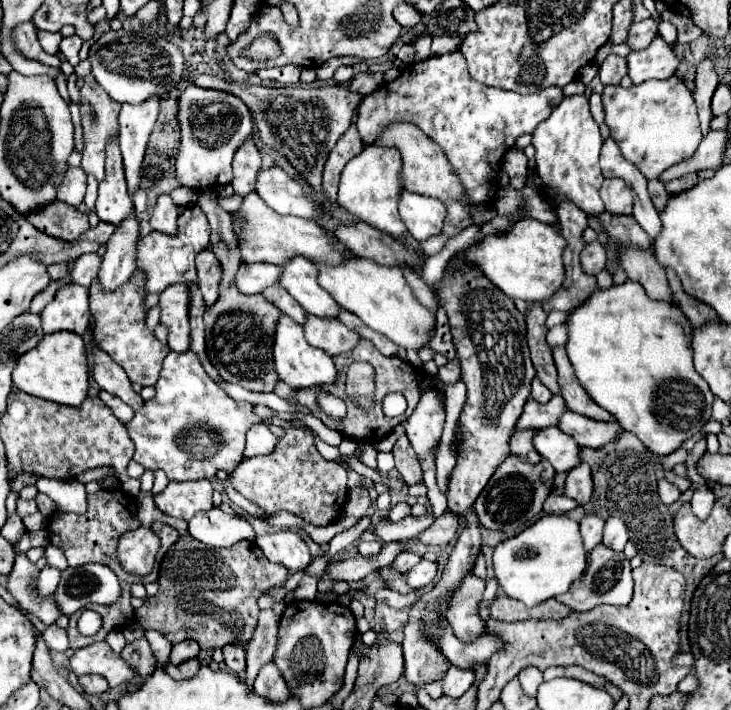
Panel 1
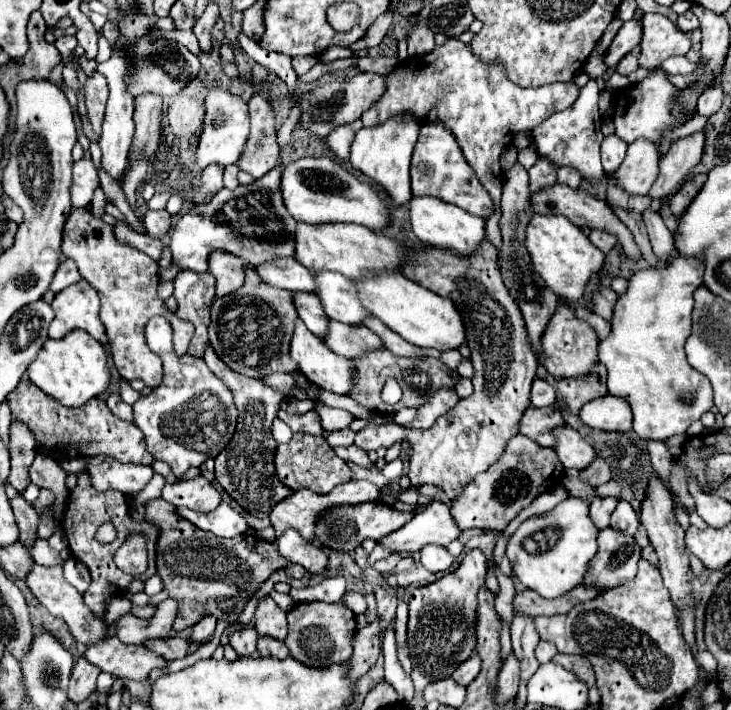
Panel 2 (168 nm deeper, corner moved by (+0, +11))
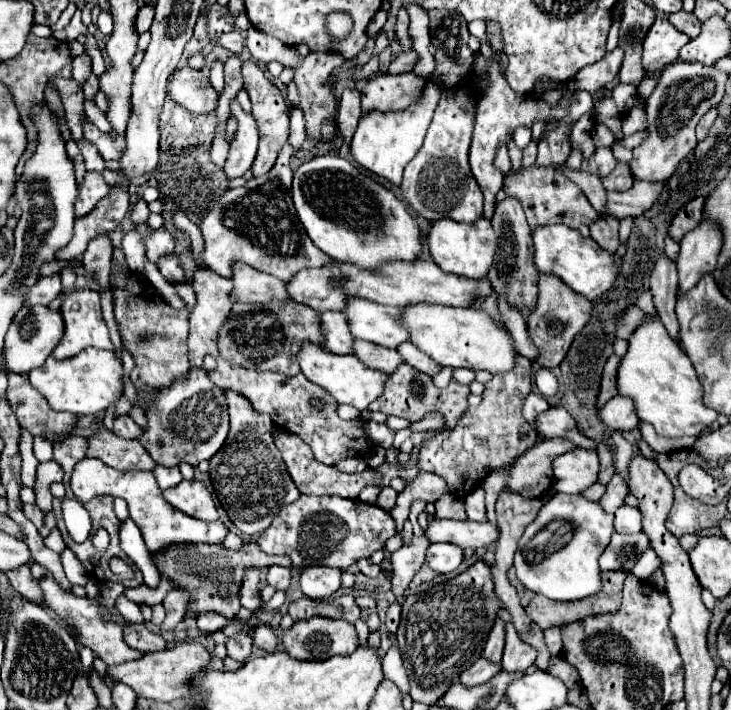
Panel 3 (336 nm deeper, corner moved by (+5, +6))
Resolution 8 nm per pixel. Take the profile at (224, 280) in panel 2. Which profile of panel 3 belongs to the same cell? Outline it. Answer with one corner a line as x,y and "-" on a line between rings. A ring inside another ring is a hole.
237,264
233,268
233,302
285,302
291,300
287,294
287,282
281,282
279,278
273,278
269,274
261,274
259,270
253,270
251,266

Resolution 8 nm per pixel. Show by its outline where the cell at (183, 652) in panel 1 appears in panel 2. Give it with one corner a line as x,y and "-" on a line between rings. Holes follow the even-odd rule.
204,617
202,621
198,621
198,623
192,627
190,641
192,641
192,643
196,643
196,645
206,643
206,641
214,635
214,627
216,627
214,617

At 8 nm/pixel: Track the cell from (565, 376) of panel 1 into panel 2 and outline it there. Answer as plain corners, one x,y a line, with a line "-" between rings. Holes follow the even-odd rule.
560,305
554,317
550,319
550,327
546,327
544,331
544,359
542,359
544,367
554,377
562,377
562,379
584,377
598,363
596,345
598,345
598,337
592,331
592,327
586,323
580,323
574,315
574,309

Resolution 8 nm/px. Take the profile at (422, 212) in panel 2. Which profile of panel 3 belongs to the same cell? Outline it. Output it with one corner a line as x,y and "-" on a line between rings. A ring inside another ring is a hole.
447,218
441,222
433,222
425,240
435,264
443,272
473,278
473,280
481,280
487,276
493,264
493,256
497,252
497,234
491,226
491,220
485,220
485,218
479,218
477,222
471,222
471,224
459,224

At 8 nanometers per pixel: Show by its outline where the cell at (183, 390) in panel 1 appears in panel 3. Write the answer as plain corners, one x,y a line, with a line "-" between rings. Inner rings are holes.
191,368
185,380
179,380
177,384
173,382
169,388
159,390
155,400
151,400
143,392
139,392
139,396
151,404
151,408
147,410
149,426
141,434
139,442
159,466
171,468
179,466
181,462
197,466
201,460
213,458
223,446
229,432
227,400
223,390
209,380
205,370

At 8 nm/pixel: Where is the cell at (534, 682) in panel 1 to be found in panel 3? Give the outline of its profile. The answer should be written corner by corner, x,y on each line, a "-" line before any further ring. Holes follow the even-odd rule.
549,628
545,630
545,642
551,650
551,656
557,656
561,650
563,650
563,636
561,636
561,630
559,628

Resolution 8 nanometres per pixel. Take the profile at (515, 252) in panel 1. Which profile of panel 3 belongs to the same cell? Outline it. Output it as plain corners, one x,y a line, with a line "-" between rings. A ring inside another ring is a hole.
543,226
541,230
533,232
535,242
535,264
541,274
555,274
559,276
569,288
577,294
595,300
605,294
621,272
621,258
603,250
591,236
583,238
577,230
569,230
567,226

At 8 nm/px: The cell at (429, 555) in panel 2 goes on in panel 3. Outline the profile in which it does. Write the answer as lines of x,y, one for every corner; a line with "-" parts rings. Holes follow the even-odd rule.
443,542
443,544
431,544
427,550
427,564
437,574
447,574
457,570
457,566
463,562
463,548

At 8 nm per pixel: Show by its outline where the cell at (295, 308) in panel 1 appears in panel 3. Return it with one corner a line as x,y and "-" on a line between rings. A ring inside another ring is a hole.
321,312
321,328
325,334
325,348
333,354
353,354
353,334
349,320
341,312

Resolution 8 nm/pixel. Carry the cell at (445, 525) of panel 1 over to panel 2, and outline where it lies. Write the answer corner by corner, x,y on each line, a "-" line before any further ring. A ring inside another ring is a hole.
516,435
508,445
502,457
490,465
488,471
474,477
464,491
452,499
450,515
454,523
464,529
494,529
504,531
506,525
522,511
526,509
540,493
556,487
562,483
564,467
560,465
560,459
556,457
556,451
552,447
540,447
534,441
530,441
524,435

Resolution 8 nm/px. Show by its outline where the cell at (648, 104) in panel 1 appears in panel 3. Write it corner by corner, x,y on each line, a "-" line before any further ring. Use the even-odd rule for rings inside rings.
643,100
637,102
637,106
623,116
623,134
625,136
631,136
635,132
641,132
647,128
647,122
645,122
645,106
643,106

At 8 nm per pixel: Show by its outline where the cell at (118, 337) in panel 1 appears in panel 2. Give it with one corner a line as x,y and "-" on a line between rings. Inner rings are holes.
88,207
72,209
66,223
64,223
64,235
62,235
62,253
76,261
80,275
98,291
102,307
100,307
100,321
106,327
108,337
108,351
112,355
112,361
126,381
142,379
146,385
156,387
162,381
162,361
158,355
154,355
144,339
144,327
150,317
162,315
170,321
174,331
174,349
178,355
188,351
190,337
194,333
194,327
188,321
178,321
176,313
168,311
164,301
158,297
158,263
148,257
146,253
120,245
114,239
112,227
104,223
102,219
96,219

